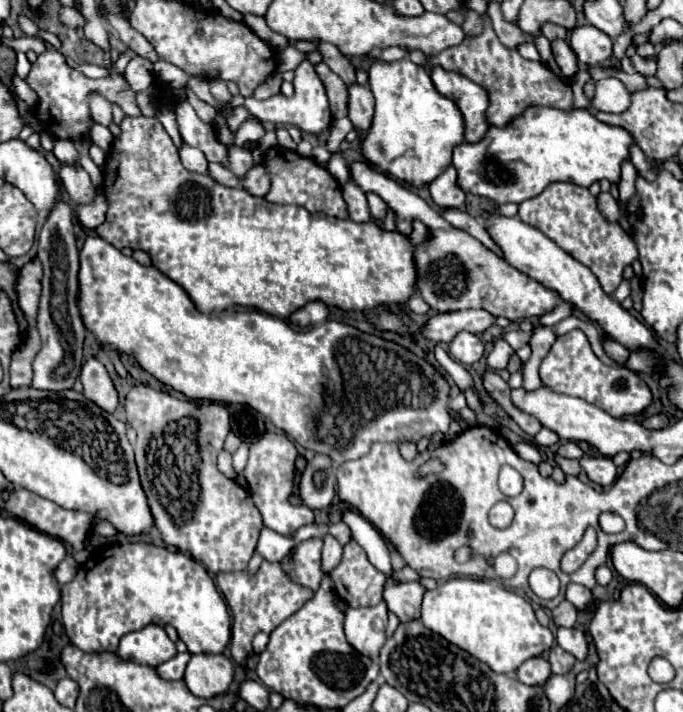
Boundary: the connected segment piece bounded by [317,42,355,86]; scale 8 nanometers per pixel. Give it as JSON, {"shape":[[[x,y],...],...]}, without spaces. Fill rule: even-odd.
{"shape":[[[317,42],[317,50],[323,56],[323,62],[345,82],[345,86],[355,84],[355,68],[353,64],[329,42]]]}

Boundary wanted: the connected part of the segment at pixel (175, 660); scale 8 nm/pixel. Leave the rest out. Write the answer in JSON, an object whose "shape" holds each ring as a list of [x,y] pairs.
{"shape":[[[189,652],[177,654],[177,656],[173,656],[171,660],[167,660],[167,662],[159,664],[159,666],[155,666],[155,672],[157,672],[161,678],[165,678],[165,680],[181,680],[189,658],[191,658]]]}

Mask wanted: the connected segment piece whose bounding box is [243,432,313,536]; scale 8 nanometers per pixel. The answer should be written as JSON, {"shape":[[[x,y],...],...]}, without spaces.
{"shape":[[[265,432],[259,440],[249,444],[249,462],[243,470],[243,476],[249,482],[251,498],[263,516],[263,524],[283,536],[291,536],[297,528],[313,522],[313,512],[307,506],[293,506],[289,502],[289,496],[293,494],[295,458],[297,448],[285,434]]]}

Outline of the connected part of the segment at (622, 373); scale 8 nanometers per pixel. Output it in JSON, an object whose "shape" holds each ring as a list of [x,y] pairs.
{"shape":[[[571,330],[557,336],[553,348],[543,358],[539,376],[543,386],[553,388],[559,394],[583,398],[599,408],[603,408],[613,418],[623,418],[631,414],[641,414],[651,404],[651,392],[647,384],[627,368],[611,368],[603,364],[591,350],[587,336],[581,330]]]}

